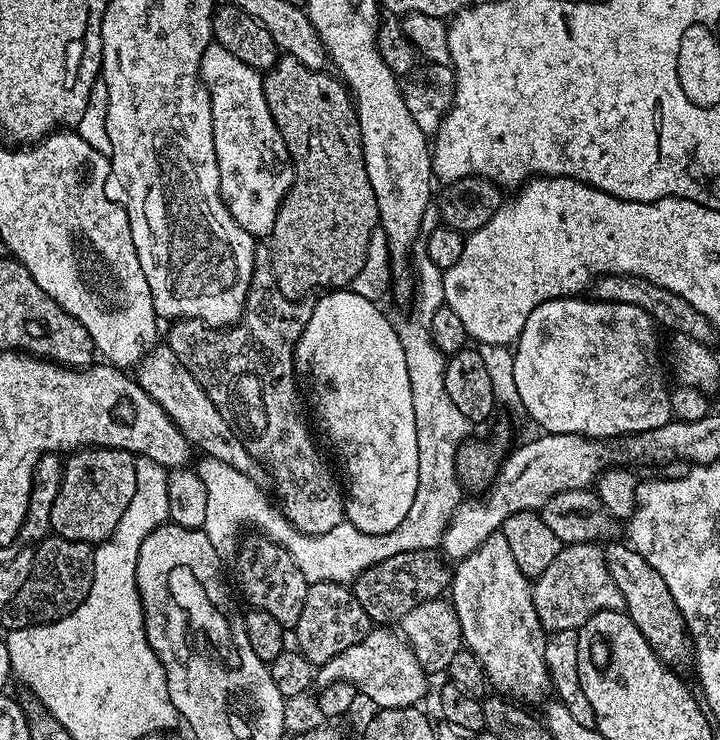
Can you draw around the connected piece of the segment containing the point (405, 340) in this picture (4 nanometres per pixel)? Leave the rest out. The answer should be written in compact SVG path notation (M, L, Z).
M420 254L420 257L417 260L415 257L414 260L414 276L417 276L416 284L414 280L416 305L413 306L408 321L404 325L401 323L398 328L402 350L406 354L406 371L410 374L410 394L414 398L414 426L418 434L418 474L420 475L420 485L416 491L414 506L410 506L406 518L402 518L402 522L398 522L398 526L394 526L394 530L386 534L362 534L362 530L358 530L353 524L347 522L334 526L334 530L326 534L317 536L302 534L284 517L279 507L274 506L270 496L270 501L268 501L268 496L264 493L265 489L261 485L250 482L250 478L246 478L242 470L234 470L234 466L230 466L227 462L218 462L218 458L204 456L201 464L195 465L194 468L194 471L202 478L202 486L206 486L206 522L203 529L210 538L210 546L214 546L214 550L221 558L235 557L242 540L239 532L243 528L252 528L248 530L255 530L274 543L281 544L290 554L290 558L294 558L298 570L302 570L309 584L334 582L348 586L358 578L358 574L362 574L362 570L370 570L370 566L378 566L378 562L386 562L386 558L394 558L394 554L423 548L433 550L440 548L440 540L444 537L444 531L448 528L450 518L462 499L462 485L460 475L456 473L456 459L458 450L469 439L470 421L466 418L466 414L459 412L458 406L454 406L450 394L446 394L446 374L444 373L446 357L438 350L438 346L434 346L430 338L430 322L434 310L445 307L443 271L427 254Z

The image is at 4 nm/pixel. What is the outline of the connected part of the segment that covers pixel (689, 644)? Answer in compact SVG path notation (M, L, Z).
M624 542L616 543L609 543L603 553L606 566L610 570L610 578L614 578L614 586L622 590L624 611L628 613L634 626L642 630L642 638L650 642L657 658L669 666L684 664L687 660L689 663L694 644L670 589L666 582L662 582L662 574L658 574L658 570L654 570L654 566L650 566L650 562L646 562L646 558L642 558L642 554L638 554L635 548Z

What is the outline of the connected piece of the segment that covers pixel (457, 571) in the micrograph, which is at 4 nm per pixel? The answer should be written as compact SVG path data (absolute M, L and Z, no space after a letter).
M503 531L486 538L486 542L482 542L482 546L474 550L474 554L455 565L450 585L450 603L458 614L463 647L469 648L480 659L488 676L488 683L497 693L520 702L543 701L552 687L552 677L548 674L546 633L536 613L532 586L533 581L529 576L518 570L518 562L514 562L510 542L506 542Z

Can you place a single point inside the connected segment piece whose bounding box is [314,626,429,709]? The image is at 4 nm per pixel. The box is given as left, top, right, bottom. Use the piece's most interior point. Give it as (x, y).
(375, 666)

